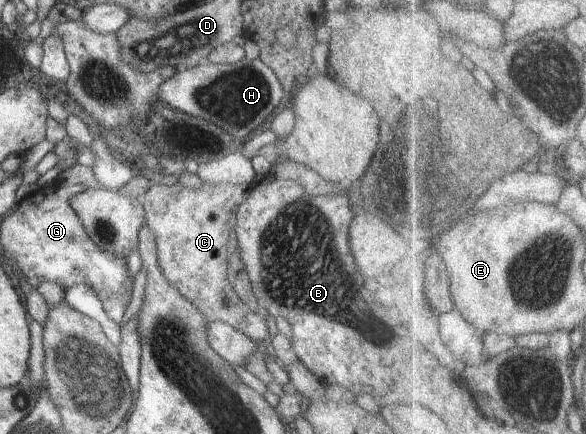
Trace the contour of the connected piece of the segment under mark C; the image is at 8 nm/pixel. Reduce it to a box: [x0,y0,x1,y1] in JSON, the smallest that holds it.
[138,181,269,349]

